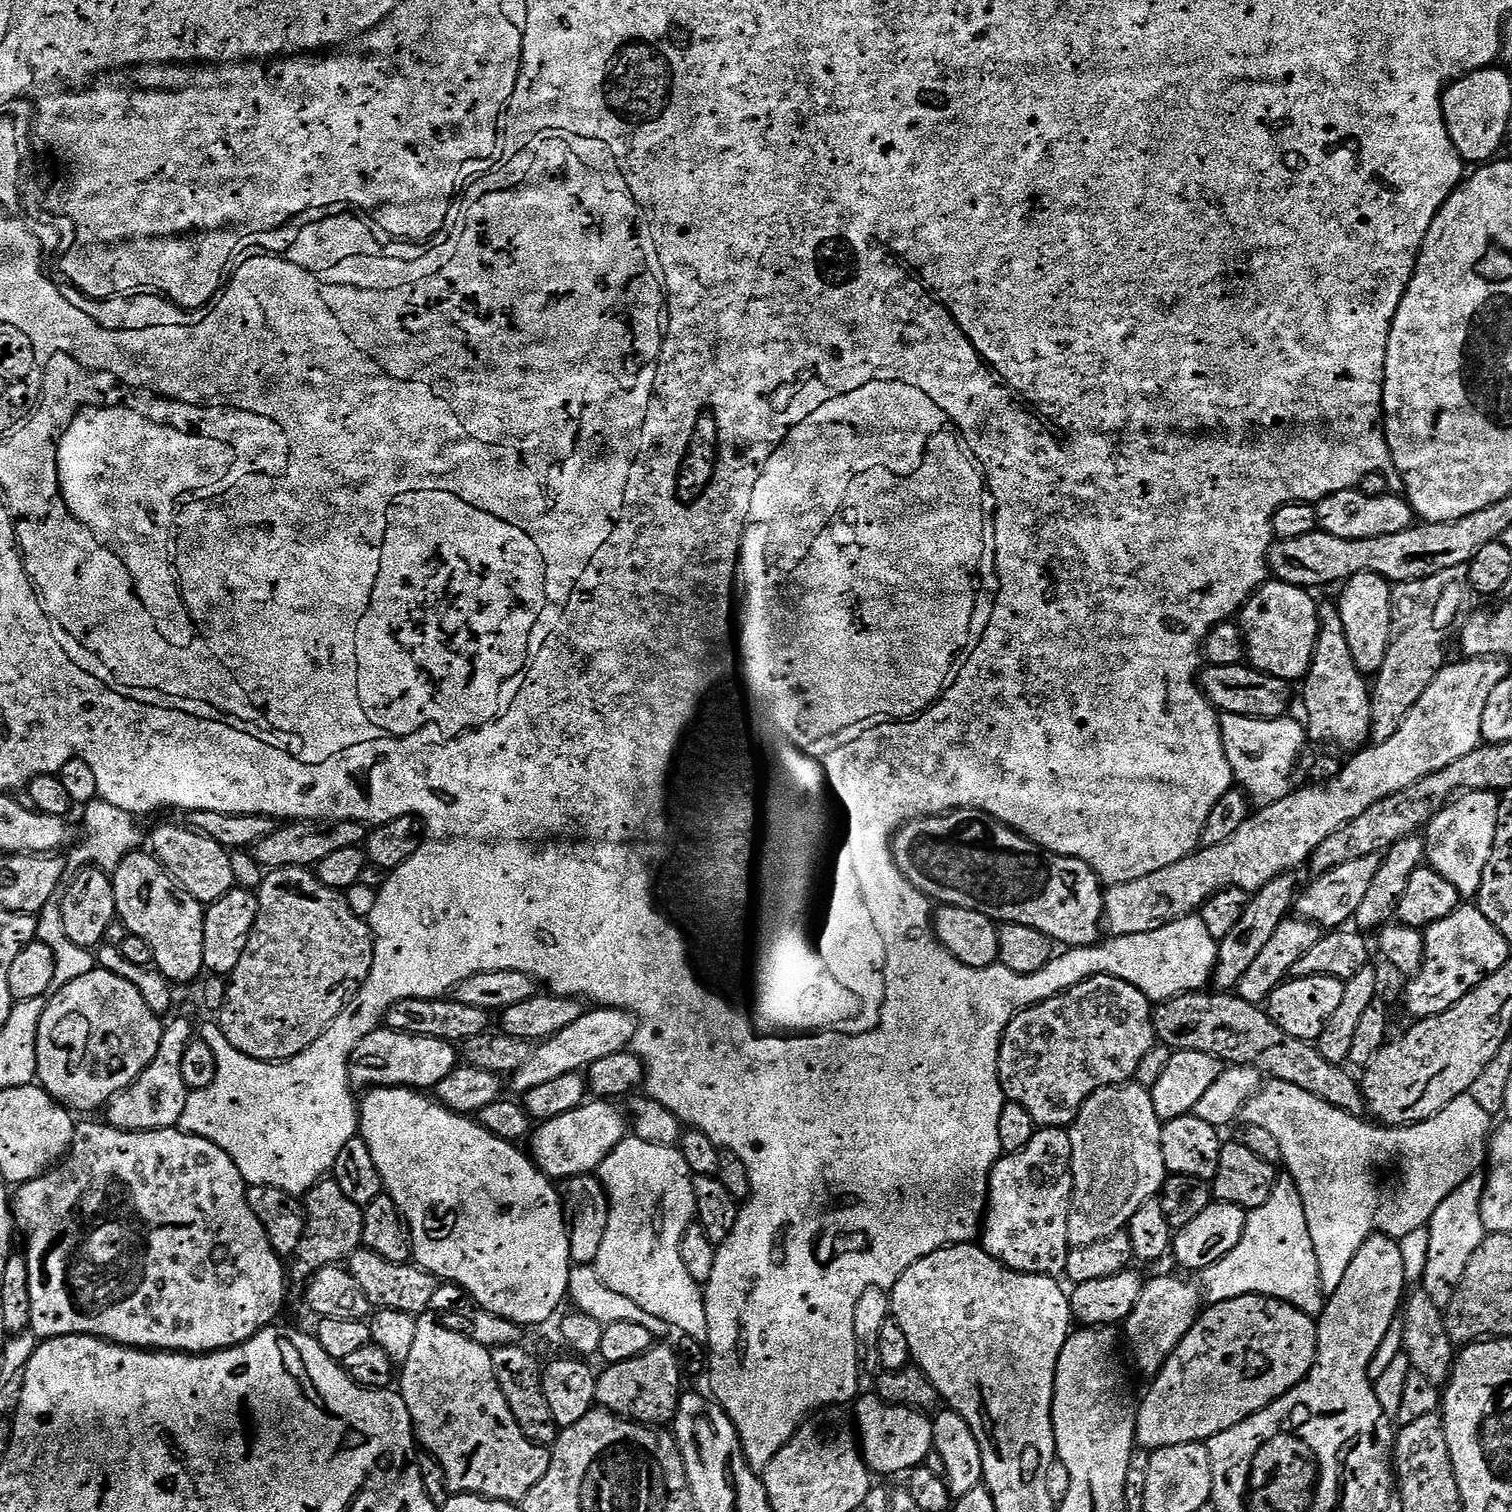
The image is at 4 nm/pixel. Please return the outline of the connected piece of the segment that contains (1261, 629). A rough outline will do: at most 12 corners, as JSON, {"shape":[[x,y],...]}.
{"shape":[[1273,579],[1238,613],[1251,667],[1303,681],[1318,600]]}

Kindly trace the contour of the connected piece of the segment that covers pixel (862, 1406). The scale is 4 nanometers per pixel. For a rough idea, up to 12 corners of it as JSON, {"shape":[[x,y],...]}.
{"shape":[[875,1394],[855,1401],[864,1461],[892,1476],[933,1451],[932,1420]]}

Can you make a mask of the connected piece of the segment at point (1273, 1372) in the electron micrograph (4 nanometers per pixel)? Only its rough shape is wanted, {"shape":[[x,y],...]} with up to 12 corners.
{"shape":[[1212,1304],[1151,1381],[1136,1443],[1207,1442],[1304,1381],[1318,1324]]}

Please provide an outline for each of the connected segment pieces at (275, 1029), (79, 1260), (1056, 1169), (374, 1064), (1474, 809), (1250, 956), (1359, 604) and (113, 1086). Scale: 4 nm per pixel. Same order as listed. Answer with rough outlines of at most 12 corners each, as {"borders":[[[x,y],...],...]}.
{"borders":[[[271,869],[219,1035],[305,1052],[366,982],[367,919]],[[77,1123],[19,1185],[30,1332],[221,1352],[286,1264],[230,1154]],[[1040,1128],[988,1179],[984,1251],[1067,1273],[1071,1135]],[[381,1026],[356,1047],[353,1089],[435,1090],[458,1067],[448,1040]],[[1461,795],[1427,863],[1462,898],[1480,895],[1500,800]],[[1292,874],[1251,897],[1242,922],[1219,941],[1214,984],[1239,989],[1298,892]],[[1358,574],[1338,597],[1360,672],[1384,667],[1393,585]],[[96,966],[51,993],[39,1087],[103,1109],[158,1054],[165,1025]]]}

